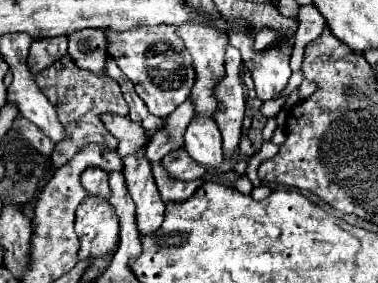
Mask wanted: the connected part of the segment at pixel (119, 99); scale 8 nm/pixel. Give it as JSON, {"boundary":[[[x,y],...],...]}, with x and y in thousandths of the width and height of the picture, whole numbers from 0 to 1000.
{"boundary":[[[177,194],[151,212],[140,233],[103,254],[93,290],[108,311],[108,325],[124,339],[124,353],[151,382],[156,431],[172,445],[172,466],[177,466],[177,488],[146,516],[146,537],[135,551],[135,572],[146,594],[161,594],[220,516],[230,516],[241,502],[278,509],[288,530],[310,523],[310,495],[283,466],[283,452],[272,445],[272,431],[262,417],[272,396],[304,396],[320,410],[336,410],[336,396],[341,396],[341,375],[320,332],[320,311],[299,276],[251,269],[235,247],[214,247]]]}

